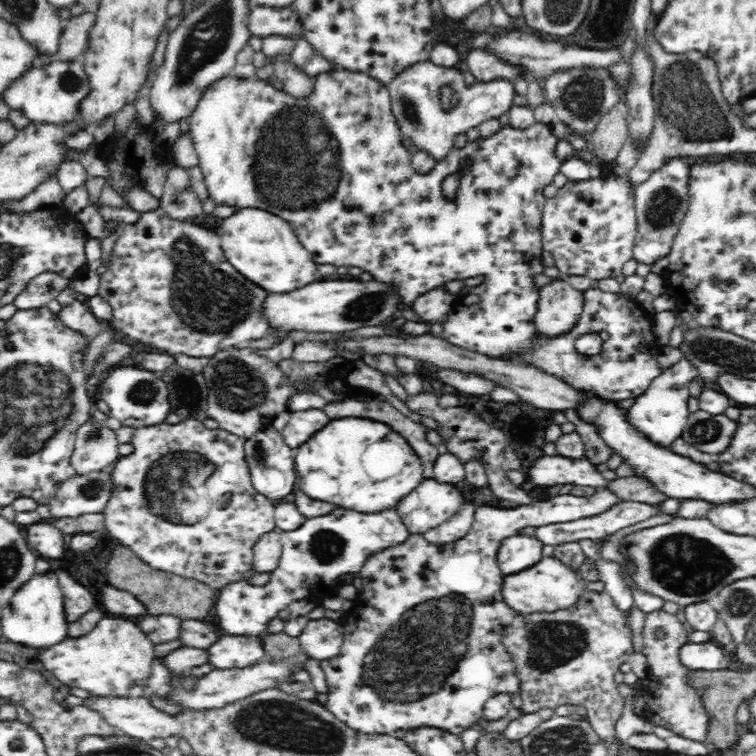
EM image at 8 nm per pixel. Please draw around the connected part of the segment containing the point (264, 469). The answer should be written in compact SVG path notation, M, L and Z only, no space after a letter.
M270 425L259 431L253 438L246 439L245 454L253 474L256 491L276 502L278 502L278 498L284 498L286 494L290 494L290 490L296 482L296 472L294 472L294 464L292 464L294 450L286 445L284 438L276 428Z

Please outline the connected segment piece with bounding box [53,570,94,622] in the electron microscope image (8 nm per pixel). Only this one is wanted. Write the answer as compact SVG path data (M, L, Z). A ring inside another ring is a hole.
M57 570L53 572L57 578L59 587L64 593L64 602L66 602L66 612L68 612L68 620L76 622L82 618L84 612L92 610L94 604L94 596L80 584L76 584L70 574Z

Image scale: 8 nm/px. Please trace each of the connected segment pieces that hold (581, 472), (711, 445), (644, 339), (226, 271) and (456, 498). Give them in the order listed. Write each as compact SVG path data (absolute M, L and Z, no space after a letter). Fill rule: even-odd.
M546 456L534 466L536 468L532 468L530 476L541 487L544 484L550 484L551 487L570 482L570 485L578 484L602 489L607 488L611 482L604 476L604 472L598 470L597 464L588 460L588 457L572 460L572 458L562 458L562 456Z
M699 410L689 416L681 438L701 452L720 455L731 446L738 428L739 422L724 414Z
M595 286L581 291L581 295L581 311L575 323L566 332L548 335L536 330L529 347L488 357L507 364L529 366L557 376L572 388L593 393L602 399L618 402L640 396L666 369L658 361L661 348L652 334L651 319L646 317L648 313L640 310L640 306L632 302L632 298L626 300L623 294L604 292ZM586 334L599 334L602 337L600 354L582 354L576 349L576 340Z
M159 204L154 210L147 210L140 213L138 220L133 224L124 224L119 229L119 237L115 241L112 256L108 268L102 275L102 284L100 284L100 296L108 301L114 309L114 320L110 326L122 332L126 336L126 340L130 342L131 347L141 348L143 352L162 351L171 355L186 355L192 358L202 358L202 356L214 356L218 351L229 349L230 347L240 347L250 340L260 340L264 336L268 336L270 332L270 317L266 313L266 300L269 292L258 284L254 284L252 280L244 278L224 256L222 252L222 236L210 226L192 223L191 220L176 219L171 217L168 212Z
M430 478L398 502L398 514L411 534L421 535L450 520L466 504L468 498L458 486Z

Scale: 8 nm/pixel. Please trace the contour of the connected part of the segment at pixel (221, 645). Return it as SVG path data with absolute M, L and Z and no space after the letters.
M221 636L205 648L205 663L216 669L246 668L263 652L262 642L255 638Z

